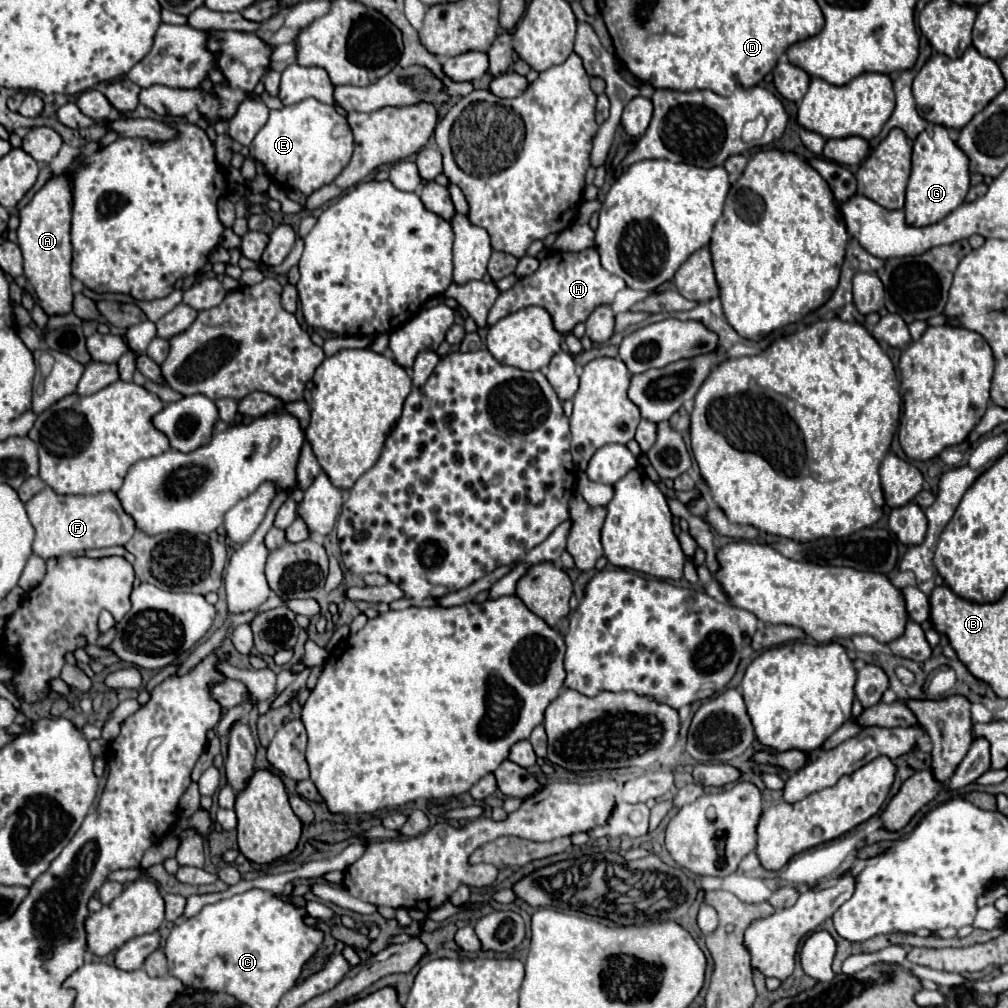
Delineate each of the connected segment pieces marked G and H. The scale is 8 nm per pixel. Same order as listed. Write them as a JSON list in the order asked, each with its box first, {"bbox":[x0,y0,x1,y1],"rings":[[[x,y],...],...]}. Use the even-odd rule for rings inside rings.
[{"bbox":[906,124,970,226],"rings":[[[934,124],[928,130],[920,132],[914,140],[912,174],[906,190],[906,222],[910,226],[930,226],[956,210],[964,202],[970,188],[968,164],[968,156],[950,138],[946,126]]]},{"bbox":[488,248,624,334],"rings":[[[586,248],[582,252],[554,252],[540,262],[540,268],[534,274],[520,278],[510,290],[498,296],[488,314],[488,326],[494,326],[500,318],[520,310],[522,306],[542,306],[552,314],[556,330],[566,334],[578,322],[584,322],[596,304],[610,304],[616,292],[624,286],[622,278],[602,268],[596,248]]]}]

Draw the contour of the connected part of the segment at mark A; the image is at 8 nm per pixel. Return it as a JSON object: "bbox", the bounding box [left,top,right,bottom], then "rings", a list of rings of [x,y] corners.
{"bbox":[18,174,72,316],"rings":[[[68,174],[54,176],[46,182],[42,190],[20,210],[18,226],[18,246],[24,256],[24,276],[34,286],[38,304],[48,316],[64,316],[72,312],[72,276],[70,276],[70,204],[72,190]]]}

